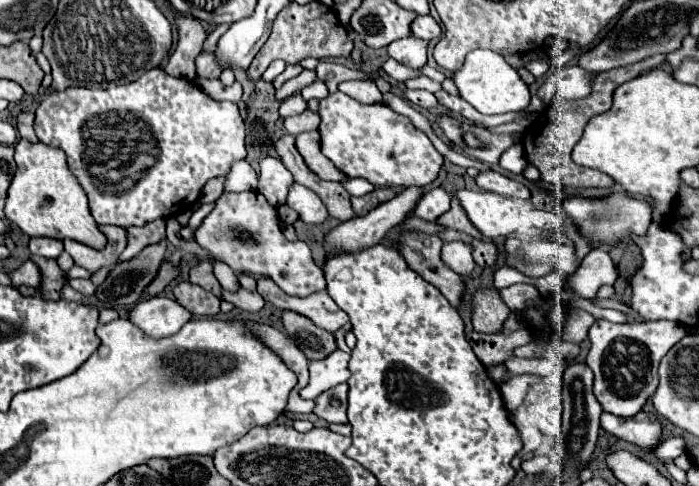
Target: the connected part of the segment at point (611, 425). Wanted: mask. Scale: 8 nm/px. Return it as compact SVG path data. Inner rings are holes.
M643 411L635 417L617 417L611 413L603 413L601 427L617 439L639 445L647 453L655 449L661 437L661 423L657 421L657 417Z

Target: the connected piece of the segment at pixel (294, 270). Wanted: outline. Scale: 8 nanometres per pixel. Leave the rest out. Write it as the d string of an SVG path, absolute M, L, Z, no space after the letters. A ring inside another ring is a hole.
M259 191L223 193L215 209L203 219L195 231L195 241L211 255L211 261L227 263L235 273L249 273L273 279L287 295L307 297L325 289L323 271L315 265L311 249L305 241L289 241L279 225L277 211Z

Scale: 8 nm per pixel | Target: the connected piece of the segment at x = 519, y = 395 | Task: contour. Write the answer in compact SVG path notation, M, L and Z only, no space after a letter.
M525 373L525 375L513 375L509 381L501 383L501 385L499 385L499 391L501 391L501 395L503 395L505 407L507 407L509 411L515 411L515 409L523 403L527 391L529 391L533 385L541 383L541 381L543 381L543 377L539 377L539 375L527 375L527 373Z

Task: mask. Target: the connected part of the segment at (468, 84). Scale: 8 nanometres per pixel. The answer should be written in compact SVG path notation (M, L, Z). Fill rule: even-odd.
M477 49L467 55L465 65L459 71L455 71L455 85L459 87L459 93L467 103L471 103L477 111L487 115L523 111L531 101L529 85L519 77L517 69L513 69L499 53L489 49Z

